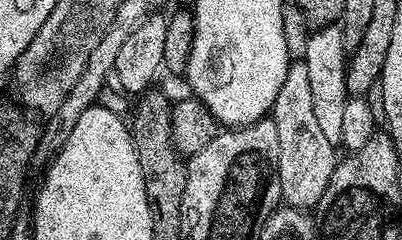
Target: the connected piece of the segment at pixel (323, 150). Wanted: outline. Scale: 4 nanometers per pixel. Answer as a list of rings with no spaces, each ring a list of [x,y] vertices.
[[[303,62],[290,63],[287,78],[283,78],[283,87],[275,98],[271,118],[275,122],[275,134],[279,134],[279,186],[281,199],[290,208],[302,210],[316,209],[321,201],[323,190],[331,182],[331,174],[337,166],[338,153],[335,146],[327,142],[321,131],[319,121],[315,119],[315,105],[311,99],[311,81],[307,75],[307,66]]]

